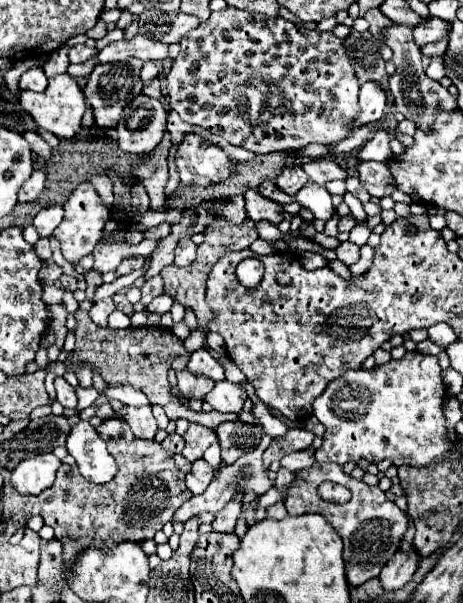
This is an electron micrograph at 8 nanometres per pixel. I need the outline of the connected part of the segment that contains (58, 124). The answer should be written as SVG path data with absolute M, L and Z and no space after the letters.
M59 74L49 80L49 86L45 92L21 92L19 94L21 108L35 120L37 126L49 130L57 138L75 138L81 130L81 118L87 110L83 90L69 74Z

